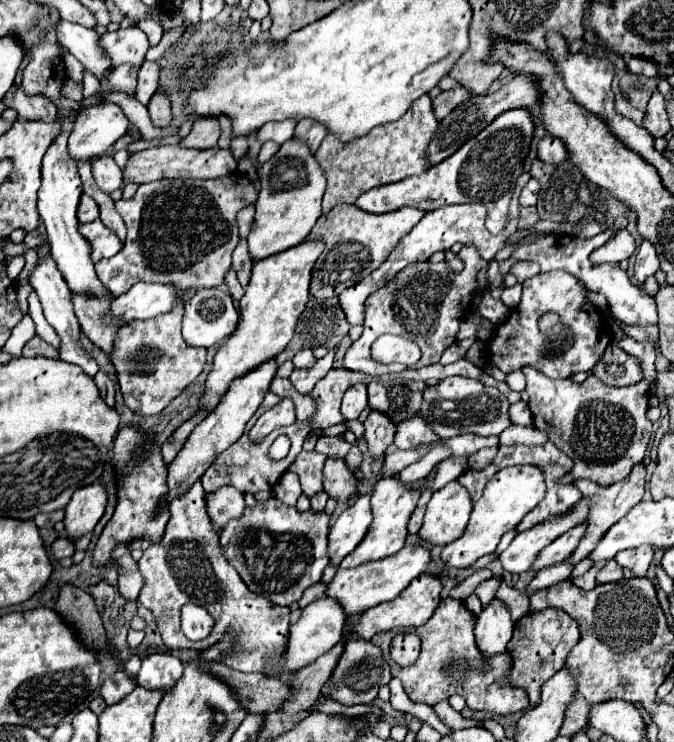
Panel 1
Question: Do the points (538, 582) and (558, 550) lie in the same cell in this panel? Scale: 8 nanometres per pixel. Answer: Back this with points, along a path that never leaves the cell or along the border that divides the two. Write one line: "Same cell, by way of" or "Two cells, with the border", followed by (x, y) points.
Two cells, with the border (536, 572), (539, 572), (541, 569), (547, 568), (549, 565), (554, 565), (555, 563), (560, 563), (561, 561), (570, 558)

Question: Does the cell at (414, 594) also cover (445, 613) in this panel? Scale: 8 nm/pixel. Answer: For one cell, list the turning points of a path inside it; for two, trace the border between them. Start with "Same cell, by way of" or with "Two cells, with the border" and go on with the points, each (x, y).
Two cells, with the border (371, 640), (375, 635), (391, 631), (391, 629), (424, 625), (431, 619), (444, 595)

